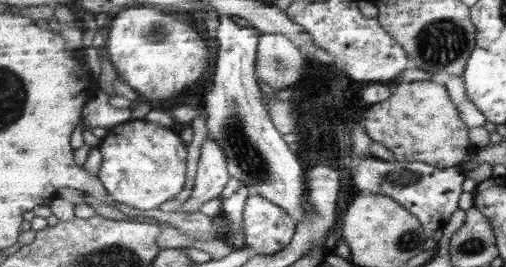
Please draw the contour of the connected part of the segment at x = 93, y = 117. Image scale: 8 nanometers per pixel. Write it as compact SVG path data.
M100 90L94 94L89 104L85 106L84 129L93 130L93 128L101 127L110 129L129 121L132 108L113 108L109 104L109 97L104 91Z

